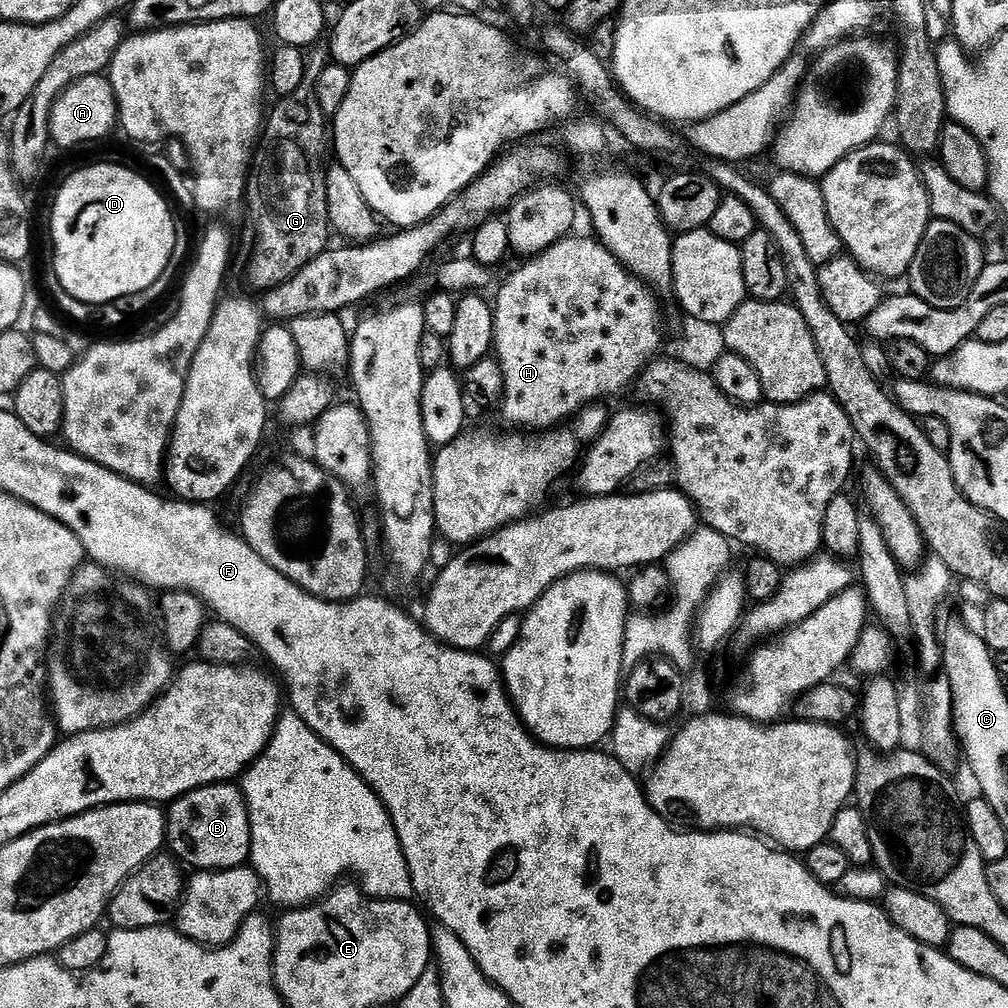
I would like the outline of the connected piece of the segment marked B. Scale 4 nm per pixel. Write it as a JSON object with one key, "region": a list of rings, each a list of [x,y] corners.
{"region":[[[221,782],[187,792],[167,809],[166,840],[170,848],[172,844],[171,855],[185,865],[193,864],[196,870],[227,870],[247,865],[252,855],[252,827],[243,791],[235,783]]]}

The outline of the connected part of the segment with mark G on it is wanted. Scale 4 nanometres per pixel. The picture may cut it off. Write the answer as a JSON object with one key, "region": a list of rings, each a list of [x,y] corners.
{"region":[[[316,46],[307,53],[304,62],[304,77],[302,78],[302,86],[298,86],[298,90],[294,90],[294,94],[283,97],[279,101],[280,105],[276,109],[269,111],[266,116],[266,123],[262,128],[262,144],[264,140],[264,153],[259,153],[258,158],[253,159],[246,181],[246,205],[252,211],[252,224],[256,227],[256,245],[252,248],[252,276],[256,279],[256,284],[263,290],[271,290],[285,284],[290,278],[294,278],[294,274],[298,274],[298,270],[305,268],[310,262],[314,262],[314,258],[318,258],[323,252],[329,251],[328,236],[333,235],[332,223],[330,222],[330,214],[328,213],[328,203],[326,202],[326,163],[324,159],[330,156],[330,120],[324,115],[322,106],[318,106],[318,94],[316,93],[316,83],[318,77],[322,75],[322,70],[330,62],[330,52],[327,47],[320,48]]]}

